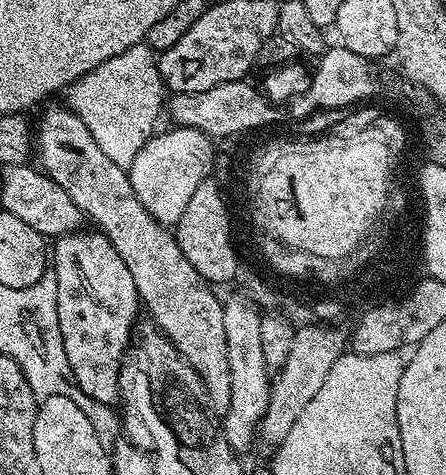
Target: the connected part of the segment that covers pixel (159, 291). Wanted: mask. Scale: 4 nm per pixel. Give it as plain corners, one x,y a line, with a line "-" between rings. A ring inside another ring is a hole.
62,106
46,110
41,130
35,136
35,146
41,150
45,175
67,190
71,202
75,202
88,219
90,216
111,246
119,250
119,258
127,262
127,270
131,270
131,278
135,278
138,301
144,311
145,308
149,311
148,319
172,342
175,350
187,358
199,378
203,378
211,410
218,418
224,418
231,406
231,366
227,363
222,297
217,297
209,281
187,262
176,235
151,218
131,186
128,171
103,154
91,130
87,130
72,108

